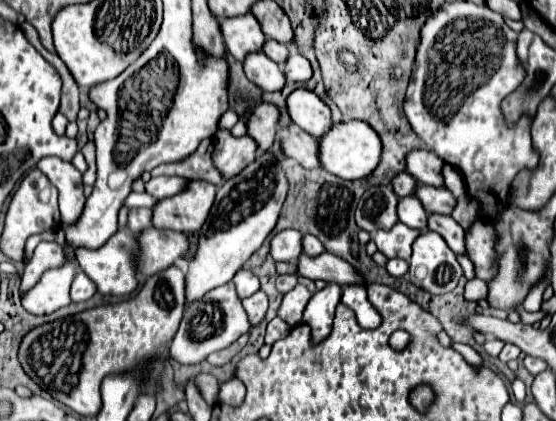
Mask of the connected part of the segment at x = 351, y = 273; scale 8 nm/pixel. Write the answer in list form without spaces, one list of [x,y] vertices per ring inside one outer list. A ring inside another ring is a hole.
[[[323,252],[319,256],[301,254],[297,260],[297,274],[309,280],[335,282],[339,286],[359,282],[359,274],[355,274],[355,270],[351,270],[351,266],[343,258],[329,252]]]

